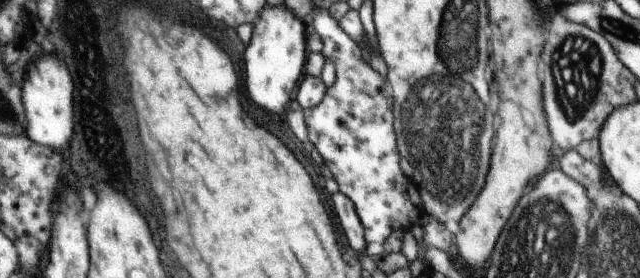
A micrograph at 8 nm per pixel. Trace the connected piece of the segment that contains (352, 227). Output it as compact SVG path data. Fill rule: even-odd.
M336 193L330 197L332 199L332 209L344 229L346 241L354 251L364 251L364 247L368 245L364 239L364 227L360 223L360 217L356 213L354 201L342 193Z

